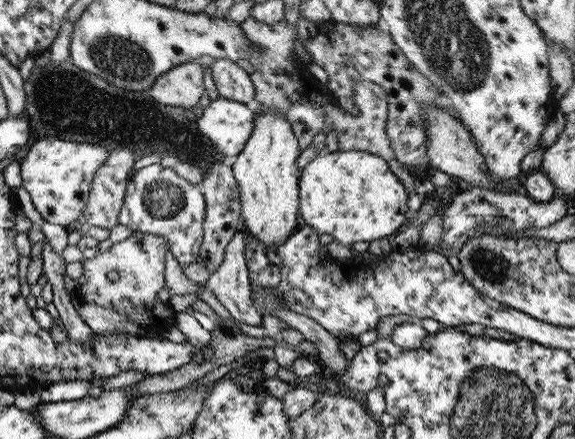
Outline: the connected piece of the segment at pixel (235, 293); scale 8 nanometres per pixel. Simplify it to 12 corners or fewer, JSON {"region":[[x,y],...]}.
{"region":[[242,230],[205,283],[237,321],[261,326],[250,301]]}

